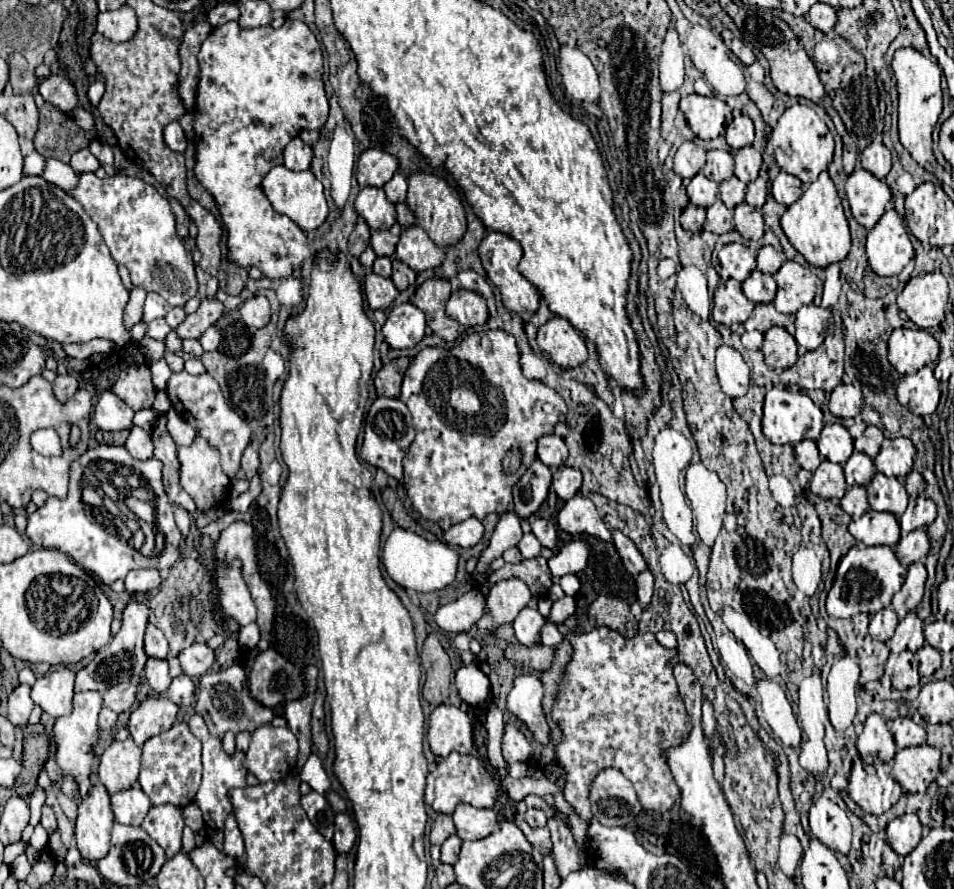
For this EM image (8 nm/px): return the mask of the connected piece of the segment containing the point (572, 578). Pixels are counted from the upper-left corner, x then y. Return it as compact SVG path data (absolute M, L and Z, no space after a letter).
M565 575L560 579L562 590L567 596L574 597L580 590L580 583L576 575Z

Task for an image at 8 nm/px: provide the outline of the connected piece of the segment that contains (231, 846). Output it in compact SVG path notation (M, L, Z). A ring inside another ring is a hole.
M230 815L226 819L226 829L224 829L224 853L230 859L240 859L244 855L244 841L242 841L242 833L238 829L238 823L234 819L234 815Z

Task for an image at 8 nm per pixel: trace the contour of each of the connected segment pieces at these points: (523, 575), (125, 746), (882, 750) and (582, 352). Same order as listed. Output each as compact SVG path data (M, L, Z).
M544 557L524 559L520 563L506 563L502 569L498 569L490 575L490 583L494 585L496 581L510 579L510 577L522 579L528 585L528 589L532 591L532 595L536 595L536 597L544 597L552 585L552 575L550 575L550 569L548 569Z
M132 737L126 741L114 741L102 753L98 777L110 795L130 789L136 783L140 771L140 755L142 749L134 743Z
M872 713L864 721L864 729L858 735L856 747L864 761L892 761L892 757L896 755L896 743L882 715Z
M554 317L538 329L538 347L562 369L574 369L588 359L588 349L580 333L562 317Z

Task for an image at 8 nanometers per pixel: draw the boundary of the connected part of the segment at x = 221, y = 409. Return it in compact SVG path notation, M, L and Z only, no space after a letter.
M180 371L180 373L172 373L166 393L172 401L172 407L176 413L180 413L180 417L184 417L186 421L192 421L194 429L198 435L202 435L204 439L208 439L222 455L222 469L228 473L228 477L232 479L234 473L240 469L240 457L244 453L244 449L250 443L250 427L228 407L228 403L224 401L224 395L220 391L218 381L210 375L210 373L202 373L202 375L190 375L188 371Z

